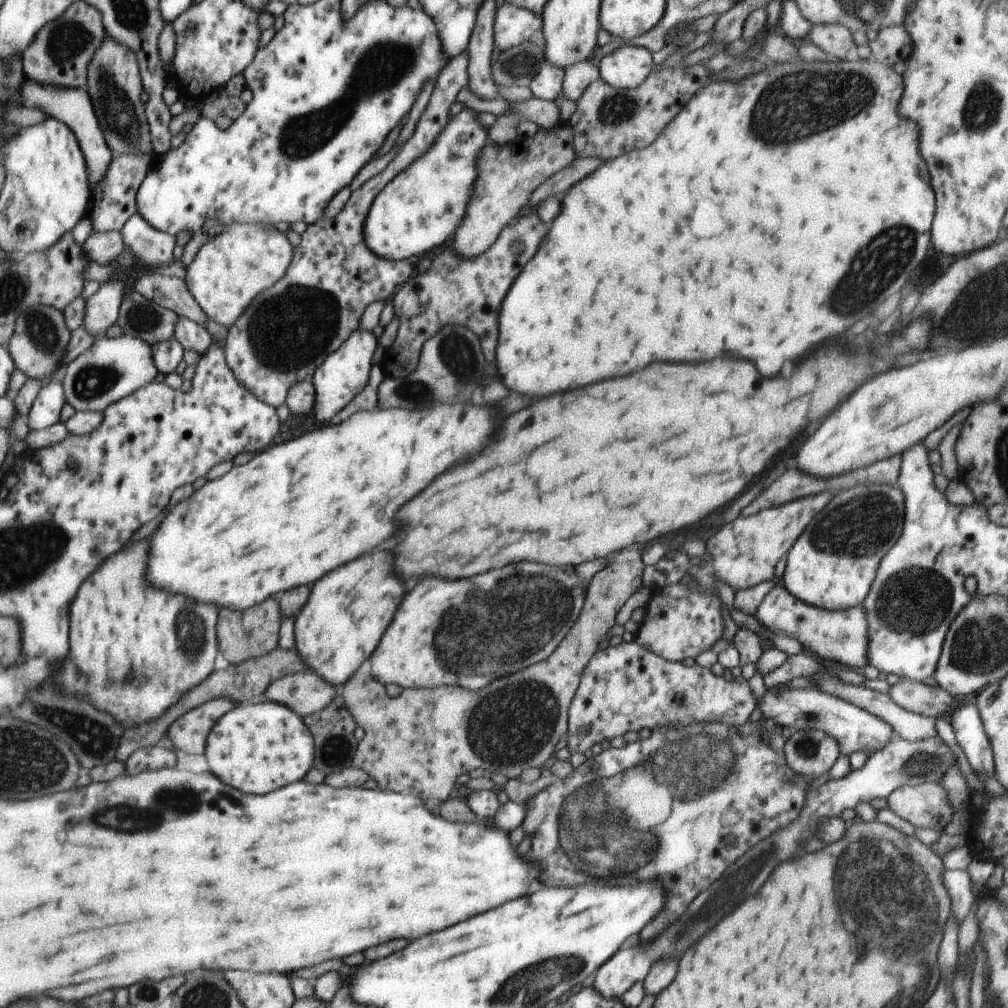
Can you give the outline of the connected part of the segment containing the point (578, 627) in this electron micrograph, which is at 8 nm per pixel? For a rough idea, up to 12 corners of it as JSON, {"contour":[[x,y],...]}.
{"contour":[[612,554],[540,662],[482,692],[343,684],[352,768],[428,808],[475,768],[518,781],[567,734],[582,672],[643,587]]}

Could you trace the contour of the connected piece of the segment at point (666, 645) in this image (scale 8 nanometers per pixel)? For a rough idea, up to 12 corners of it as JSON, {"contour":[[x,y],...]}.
{"contour":[[666,587],[666,614],[648,614],[636,644],[672,662],[724,636],[722,600]]}

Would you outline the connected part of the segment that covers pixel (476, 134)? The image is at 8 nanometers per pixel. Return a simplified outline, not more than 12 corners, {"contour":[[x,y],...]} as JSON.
{"contour":[[462,109],[374,198],[364,242],[422,259],[462,224],[490,142]]}

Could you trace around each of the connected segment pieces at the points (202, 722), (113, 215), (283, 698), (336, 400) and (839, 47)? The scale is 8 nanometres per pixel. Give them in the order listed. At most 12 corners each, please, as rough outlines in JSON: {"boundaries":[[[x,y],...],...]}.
{"boundaries":[[[216,698],[170,724],[165,741],[205,754],[214,724],[238,703]],[[155,155],[112,157],[91,188],[91,232],[120,231]],[[307,670],[266,689],[268,701],[301,719],[320,712],[336,686]],[[358,328],[316,370],[313,414],[330,422],[368,386],[378,340]],[[812,24],[808,36],[822,52],[845,59],[853,32],[842,24]]]}

